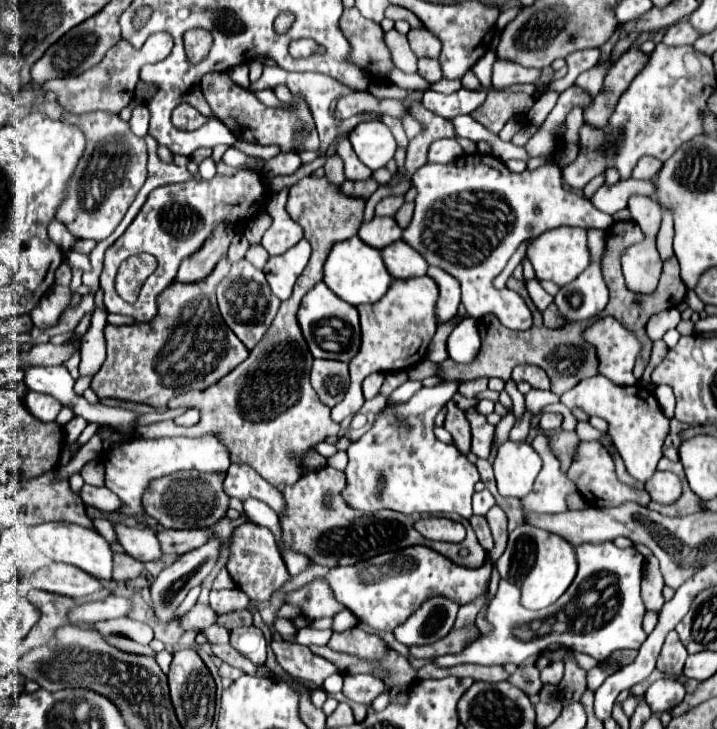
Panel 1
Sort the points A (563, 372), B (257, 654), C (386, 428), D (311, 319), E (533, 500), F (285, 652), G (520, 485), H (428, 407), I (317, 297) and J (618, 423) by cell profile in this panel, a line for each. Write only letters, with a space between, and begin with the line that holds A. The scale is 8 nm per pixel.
A
B
C H
D I
E
F
G
J

